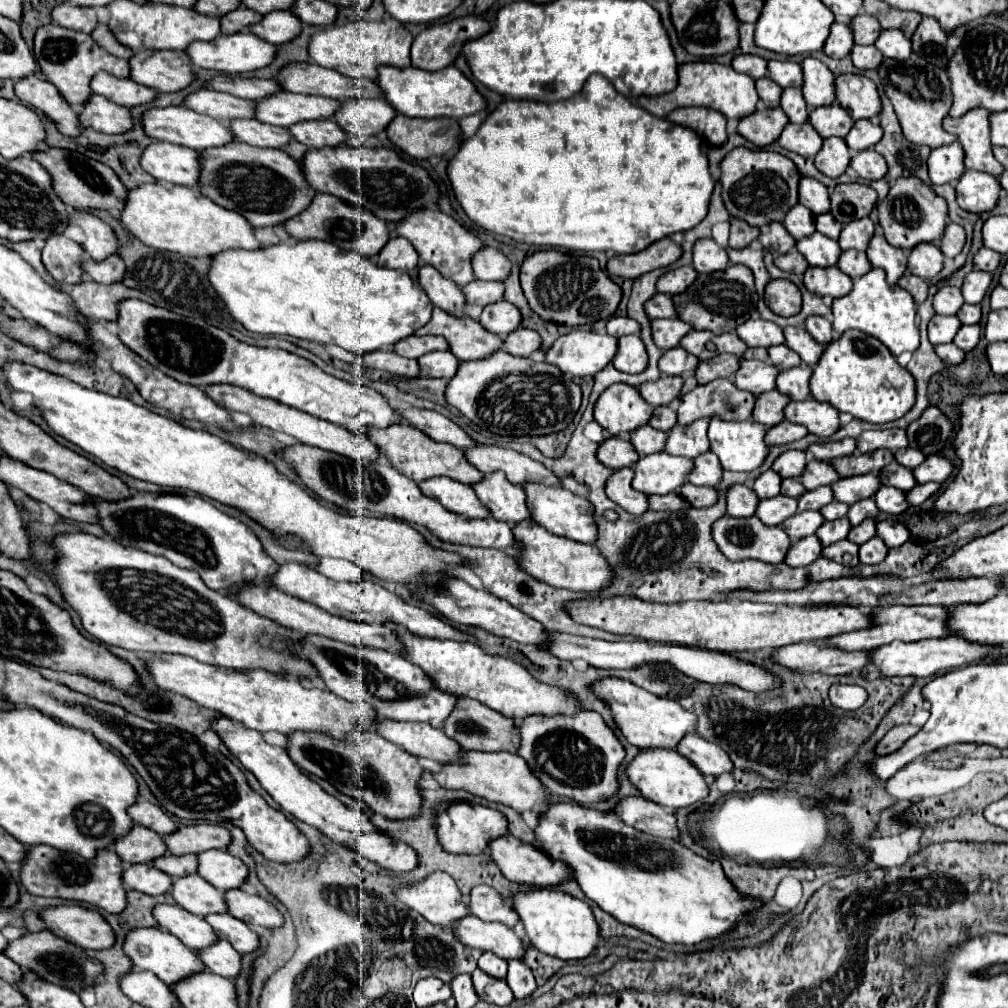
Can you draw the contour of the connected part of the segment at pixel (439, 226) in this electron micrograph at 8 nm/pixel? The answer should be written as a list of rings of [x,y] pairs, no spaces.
[[[420,208],[420,212],[412,212],[412,216],[400,220],[400,224],[396,224],[396,234],[402,238],[408,238],[412,242],[412,246],[416,248],[416,252],[420,254],[422,262],[432,264],[442,276],[456,282],[460,288],[464,284],[468,284],[470,280],[474,280],[474,274],[470,268],[470,258],[476,250],[482,248],[482,242],[474,234],[470,234],[464,226],[460,226],[456,220],[452,220],[450,216],[446,216],[438,210]]]

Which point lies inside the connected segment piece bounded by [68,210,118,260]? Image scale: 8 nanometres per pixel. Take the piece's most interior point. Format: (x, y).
(100, 242)

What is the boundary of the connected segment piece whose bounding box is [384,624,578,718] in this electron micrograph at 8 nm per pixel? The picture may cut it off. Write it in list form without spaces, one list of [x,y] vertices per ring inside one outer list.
[[[384,624],[390,626],[396,636],[400,636],[400,644],[404,644],[402,656],[424,668],[444,692],[452,692],[454,696],[468,696],[484,706],[508,716],[508,718],[526,718],[530,714],[576,714],[578,702],[574,696],[568,696],[562,688],[546,686],[534,680],[528,670],[504,656],[486,654],[478,644],[464,644],[458,640],[432,640],[432,638],[416,638],[406,628],[398,624]]]

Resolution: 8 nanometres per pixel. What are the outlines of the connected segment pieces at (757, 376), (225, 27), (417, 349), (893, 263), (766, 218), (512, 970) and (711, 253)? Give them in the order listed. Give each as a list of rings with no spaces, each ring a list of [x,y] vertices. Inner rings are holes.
[[[740,358],[740,368],[736,370],[732,382],[736,384],[736,388],[744,388],[758,396],[762,392],[776,388],[776,376],[778,376],[776,366],[764,364],[760,360]]]
[[[240,6],[240,8],[236,8],[236,10],[228,12],[228,14],[224,14],[224,16],[220,18],[222,34],[234,34],[234,32],[242,32],[242,30],[246,30],[250,24],[258,22],[260,18],[262,18],[260,14],[256,14],[256,12],[248,10],[248,8],[244,8],[244,6]]]
[[[410,336],[394,344],[394,352],[404,358],[418,358],[432,350],[448,350],[448,342],[442,336]]]
[[[882,234],[872,236],[872,240],[868,242],[868,248],[866,248],[866,254],[868,254],[868,260],[872,266],[878,266],[886,272],[886,280],[890,286],[894,286],[896,280],[906,270],[906,252],[896,246],[890,246]]]
[[[744,146],[734,148],[720,162],[722,200],[730,216],[746,220],[752,226],[766,226],[770,222],[782,222],[786,212],[798,202],[800,174],[794,162],[778,152],[750,150]]]
[[[508,960],[506,982],[516,998],[526,998],[536,990],[536,980],[532,970],[522,960]]]
[[[712,238],[696,240],[692,248],[692,266],[696,272],[716,272],[728,266],[728,256],[722,246],[718,246]]]

